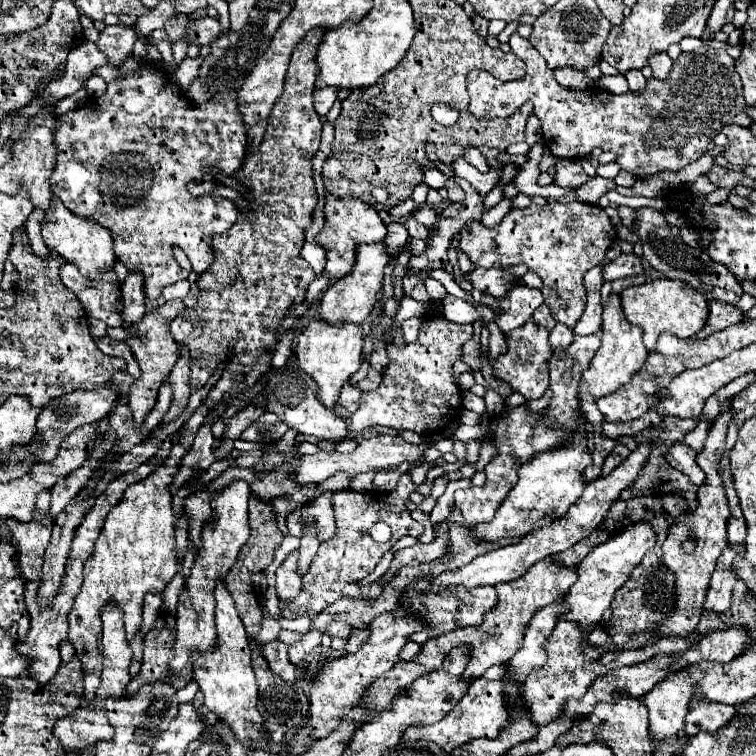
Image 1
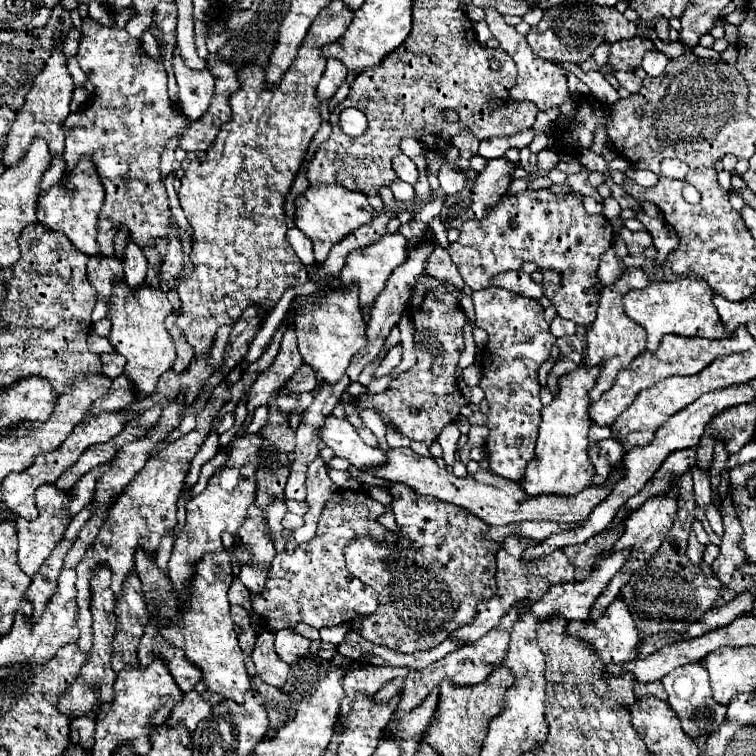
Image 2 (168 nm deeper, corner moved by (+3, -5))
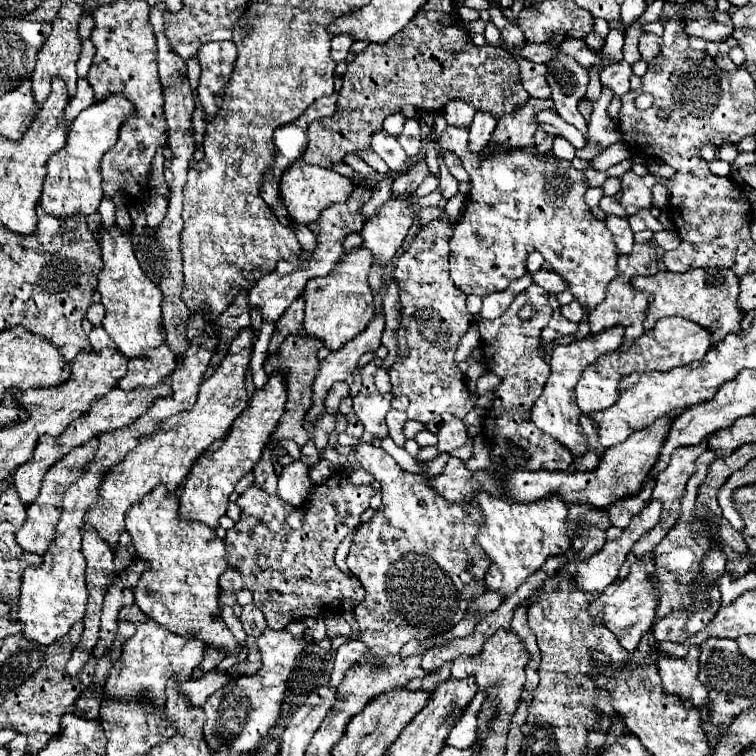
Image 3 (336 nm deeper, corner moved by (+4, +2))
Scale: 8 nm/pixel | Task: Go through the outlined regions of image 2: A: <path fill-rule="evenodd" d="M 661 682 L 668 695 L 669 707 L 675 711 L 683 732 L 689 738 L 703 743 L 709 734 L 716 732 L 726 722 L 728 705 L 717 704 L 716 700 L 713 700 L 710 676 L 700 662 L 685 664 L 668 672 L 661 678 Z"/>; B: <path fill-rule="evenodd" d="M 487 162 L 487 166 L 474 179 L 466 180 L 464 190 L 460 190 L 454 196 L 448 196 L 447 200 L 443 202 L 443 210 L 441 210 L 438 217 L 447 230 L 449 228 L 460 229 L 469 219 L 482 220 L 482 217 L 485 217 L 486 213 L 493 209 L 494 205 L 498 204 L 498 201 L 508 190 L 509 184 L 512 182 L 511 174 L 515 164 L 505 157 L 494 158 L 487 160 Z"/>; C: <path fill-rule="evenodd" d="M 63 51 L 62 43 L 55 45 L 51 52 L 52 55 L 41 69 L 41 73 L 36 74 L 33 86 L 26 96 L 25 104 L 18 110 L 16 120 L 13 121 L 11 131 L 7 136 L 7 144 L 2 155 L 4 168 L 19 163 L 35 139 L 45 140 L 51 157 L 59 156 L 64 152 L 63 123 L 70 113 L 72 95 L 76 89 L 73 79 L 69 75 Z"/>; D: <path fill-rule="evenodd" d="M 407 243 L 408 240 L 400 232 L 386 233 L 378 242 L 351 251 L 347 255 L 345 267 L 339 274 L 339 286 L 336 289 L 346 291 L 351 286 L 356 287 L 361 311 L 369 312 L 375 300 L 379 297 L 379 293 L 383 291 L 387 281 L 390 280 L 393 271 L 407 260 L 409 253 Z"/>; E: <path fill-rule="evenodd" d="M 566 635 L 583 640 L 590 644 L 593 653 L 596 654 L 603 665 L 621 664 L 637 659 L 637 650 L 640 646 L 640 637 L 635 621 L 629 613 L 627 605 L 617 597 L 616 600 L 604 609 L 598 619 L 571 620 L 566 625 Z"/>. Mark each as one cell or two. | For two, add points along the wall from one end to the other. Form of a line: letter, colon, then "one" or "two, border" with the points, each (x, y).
A: one
B: one
C: one
D: one
E: one

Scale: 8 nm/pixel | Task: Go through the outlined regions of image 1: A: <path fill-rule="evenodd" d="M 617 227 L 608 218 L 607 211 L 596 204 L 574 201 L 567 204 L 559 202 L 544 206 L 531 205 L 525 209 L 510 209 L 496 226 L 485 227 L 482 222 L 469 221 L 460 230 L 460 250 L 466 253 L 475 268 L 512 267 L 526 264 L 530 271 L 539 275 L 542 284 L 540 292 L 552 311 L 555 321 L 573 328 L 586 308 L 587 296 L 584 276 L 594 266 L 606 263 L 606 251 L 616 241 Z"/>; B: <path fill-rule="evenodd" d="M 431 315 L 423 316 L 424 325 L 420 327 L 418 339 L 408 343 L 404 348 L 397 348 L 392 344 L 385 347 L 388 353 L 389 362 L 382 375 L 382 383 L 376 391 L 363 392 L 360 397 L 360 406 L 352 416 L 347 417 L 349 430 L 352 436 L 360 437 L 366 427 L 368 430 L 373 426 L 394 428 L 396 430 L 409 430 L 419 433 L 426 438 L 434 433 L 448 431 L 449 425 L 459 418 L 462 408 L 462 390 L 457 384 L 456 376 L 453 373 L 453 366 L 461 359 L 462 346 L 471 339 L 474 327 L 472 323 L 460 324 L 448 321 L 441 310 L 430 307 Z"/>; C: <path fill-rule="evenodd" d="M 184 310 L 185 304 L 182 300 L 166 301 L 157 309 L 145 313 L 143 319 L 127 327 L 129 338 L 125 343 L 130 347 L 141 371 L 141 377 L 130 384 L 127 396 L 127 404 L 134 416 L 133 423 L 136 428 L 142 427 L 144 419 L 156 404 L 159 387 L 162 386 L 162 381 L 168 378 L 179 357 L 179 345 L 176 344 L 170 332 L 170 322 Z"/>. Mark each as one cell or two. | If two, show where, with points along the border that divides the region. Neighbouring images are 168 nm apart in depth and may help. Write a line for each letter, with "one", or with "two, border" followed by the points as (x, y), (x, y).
A: one
B: one
C: one

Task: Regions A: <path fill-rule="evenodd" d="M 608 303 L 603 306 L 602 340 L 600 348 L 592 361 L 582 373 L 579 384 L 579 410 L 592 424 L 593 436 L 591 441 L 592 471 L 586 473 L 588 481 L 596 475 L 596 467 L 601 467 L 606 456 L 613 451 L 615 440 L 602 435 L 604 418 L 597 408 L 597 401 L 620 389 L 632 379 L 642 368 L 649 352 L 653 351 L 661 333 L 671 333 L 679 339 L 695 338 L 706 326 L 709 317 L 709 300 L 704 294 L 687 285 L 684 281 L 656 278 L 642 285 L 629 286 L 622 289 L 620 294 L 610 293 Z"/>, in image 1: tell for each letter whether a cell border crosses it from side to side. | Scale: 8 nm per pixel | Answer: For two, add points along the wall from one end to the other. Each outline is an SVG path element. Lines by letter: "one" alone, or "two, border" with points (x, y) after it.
A: two, border (620, 294), (623, 312), (633, 324), (636, 324), (642, 330), (642, 342), (648, 352)

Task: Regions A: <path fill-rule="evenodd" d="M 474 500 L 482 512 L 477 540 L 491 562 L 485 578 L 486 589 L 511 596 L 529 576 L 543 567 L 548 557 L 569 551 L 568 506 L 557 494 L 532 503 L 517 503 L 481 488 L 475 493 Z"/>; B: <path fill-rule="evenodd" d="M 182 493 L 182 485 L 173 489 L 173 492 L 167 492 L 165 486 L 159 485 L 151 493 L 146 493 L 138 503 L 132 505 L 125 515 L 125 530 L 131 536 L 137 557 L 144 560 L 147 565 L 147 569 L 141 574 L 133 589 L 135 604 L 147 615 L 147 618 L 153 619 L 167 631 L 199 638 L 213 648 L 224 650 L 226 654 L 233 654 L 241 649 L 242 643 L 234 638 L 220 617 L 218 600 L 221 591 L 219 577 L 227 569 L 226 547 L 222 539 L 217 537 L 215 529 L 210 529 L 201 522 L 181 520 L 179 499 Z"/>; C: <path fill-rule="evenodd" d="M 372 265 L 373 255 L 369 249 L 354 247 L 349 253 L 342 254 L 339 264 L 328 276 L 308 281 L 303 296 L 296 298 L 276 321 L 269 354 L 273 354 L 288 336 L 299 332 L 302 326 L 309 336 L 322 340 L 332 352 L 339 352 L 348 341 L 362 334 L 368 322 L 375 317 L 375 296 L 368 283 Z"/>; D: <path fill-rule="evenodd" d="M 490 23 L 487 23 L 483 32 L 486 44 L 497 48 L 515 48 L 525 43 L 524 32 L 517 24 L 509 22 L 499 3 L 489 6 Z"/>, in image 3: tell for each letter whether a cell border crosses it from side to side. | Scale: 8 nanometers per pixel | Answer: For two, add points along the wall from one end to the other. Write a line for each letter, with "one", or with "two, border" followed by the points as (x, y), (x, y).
A: one
B: one
C: two, border (303, 296), (303, 311), (303, 325)
D: two, border (490, 23), (499, 31), (500, 41), (505, 47)

